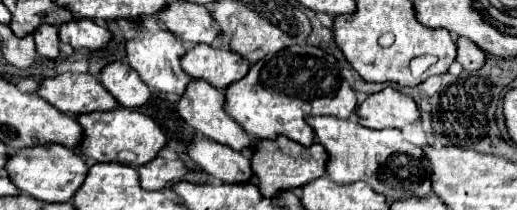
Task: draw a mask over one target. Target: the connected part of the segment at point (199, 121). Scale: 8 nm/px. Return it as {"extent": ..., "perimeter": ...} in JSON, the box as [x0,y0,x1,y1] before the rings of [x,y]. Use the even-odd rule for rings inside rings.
{"extent":[177,78,253,150],"perimeter":[[[191,78],[189,80],[189,90],[185,90],[185,94],[181,94],[179,100],[177,100],[177,112],[191,128],[195,128],[199,134],[203,134],[209,140],[231,146],[233,150],[253,146],[253,138],[229,114],[225,114],[225,110],[223,110],[225,96],[223,96],[221,90],[217,90],[215,86],[209,86],[209,82],[201,80],[201,78]]]}

